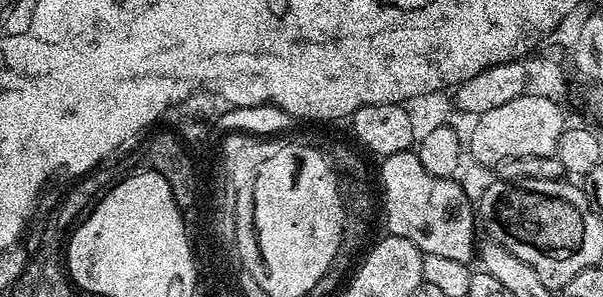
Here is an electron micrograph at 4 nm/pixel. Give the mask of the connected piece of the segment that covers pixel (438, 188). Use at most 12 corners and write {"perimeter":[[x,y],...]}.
{"perimeter":[[415,151],[377,169],[386,232],[470,262],[477,209]]}

